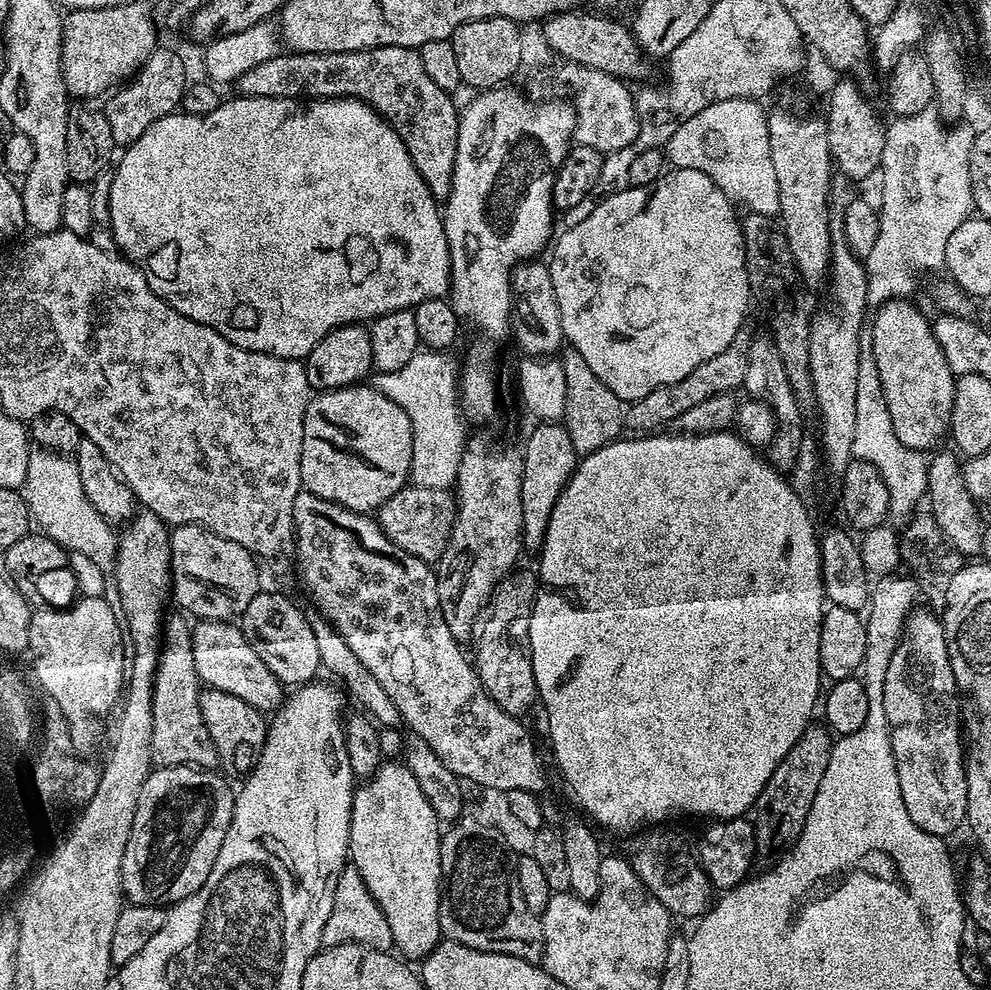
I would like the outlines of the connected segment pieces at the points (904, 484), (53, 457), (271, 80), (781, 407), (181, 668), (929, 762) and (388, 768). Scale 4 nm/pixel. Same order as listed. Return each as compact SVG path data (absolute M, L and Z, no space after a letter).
M870 346L860 349L858 358L858 390L856 391L856 421L854 422L853 457L870 462L878 474L882 474L882 482L886 482L886 490L890 490L889 517L894 521L904 522L917 511L916 508L925 499L928 491L928 465L925 453L906 446L894 434L894 422L890 422L890 409L886 406L886 394L882 394L882 378L878 378L878 362L874 362L874 350Z
M33 447L28 454L22 495L35 527L37 524L40 527L37 529L43 535L58 542L67 553L77 552L90 558L100 574L111 573L115 569L117 533L113 525L104 520L102 514L90 504L90 499L86 498L78 466L71 455Z
M378 46L370 50L354 50L353 52L294 52L284 50L274 58L266 58L259 66L246 70L242 78L234 85L235 91L241 96L259 96L260 98L315 98L317 100L337 100L339 96L351 96L354 100L363 100L369 104L387 124L394 129L406 146L416 169L426 182L437 201L447 201L452 189L454 160L458 154L458 126L460 112L453 97L442 90L426 74L422 66L422 58L415 48L406 46Z
M771 335L760 336L753 339L748 345L748 365L746 366L746 378L742 385L743 391L753 400L762 400L769 404L772 413L776 416L777 425L792 424L789 428L781 427L776 437L766 449L767 459L773 468L785 470L798 460L798 453L802 443L800 428L796 423L801 423L800 407L794 398L794 390L790 390L790 378L786 378L786 366L782 366L782 358L776 349L776 343Z
M169 615L164 621L160 642L160 661L152 687L152 763L161 768L202 768L211 769L217 763L215 744L206 728L200 709L202 685L194 670L194 642L192 628L183 615Z
M913 611L904 624L904 633L900 635L900 645L894 650L894 658L890 658L890 666L886 669L886 690L882 690L886 706L886 718L890 722L892 731L892 745L894 746L894 762L898 766L898 786L902 786L902 800L906 802L906 814L914 818L914 826L929 832L931 836L948 838L959 824L965 823L968 815L968 779L964 773L966 767L966 748L962 743L962 700L958 695L954 670L950 666L948 657L948 643L944 633L944 621L932 612Z
M403 762L381 763L376 773L367 777L364 784L352 794L352 813L350 814L350 853L351 867L362 874L366 890L374 894L374 902L382 906L386 922L390 922L390 934L395 951L409 961L423 961L441 943L440 930L440 838L442 822L434 814L426 794L418 786L418 778Z

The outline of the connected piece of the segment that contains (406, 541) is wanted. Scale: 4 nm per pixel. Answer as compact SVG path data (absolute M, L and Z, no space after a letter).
M405 486L396 491L380 509L378 523L382 531L406 554L435 565L446 550L456 521L456 498L447 488Z

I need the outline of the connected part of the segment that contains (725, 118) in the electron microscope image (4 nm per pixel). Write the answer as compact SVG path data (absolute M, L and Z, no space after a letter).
M730 98L726 102L714 102L714 106L706 106L706 110L698 110L694 118L686 118L674 134L670 134L666 145L666 160L672 168L698 170L714 182L728 195L733 205L748 212L757 212L773 218L780 215L780 195L778 194L778 174L774 170L774 162L770 158L770 134L768 133L768 112L756 98L743 100Z

